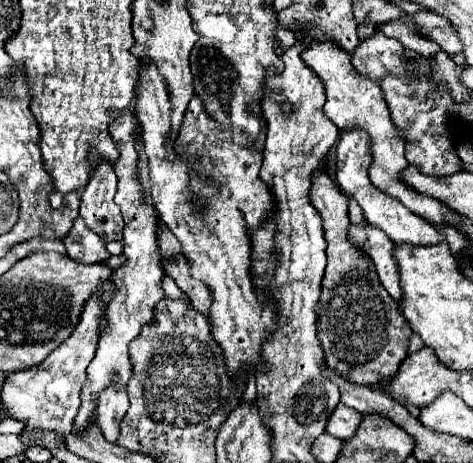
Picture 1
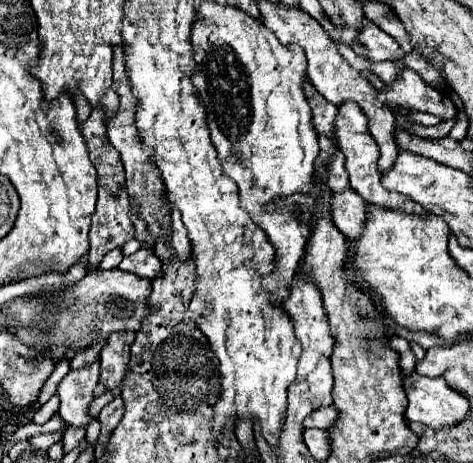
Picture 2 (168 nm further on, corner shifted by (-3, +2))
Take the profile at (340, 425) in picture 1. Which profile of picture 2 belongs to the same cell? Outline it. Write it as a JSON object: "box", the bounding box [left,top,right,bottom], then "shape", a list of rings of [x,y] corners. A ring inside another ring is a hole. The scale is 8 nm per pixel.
{"box":[303,406,339,430],"shape":[[[327,406],[323,410],[315,410],[315,414],[309,414],[303,422],[305,428],[323,428],[323,430],[329,430],[331,426],[335,426],[339,418],[339,412],[335,406]]]}

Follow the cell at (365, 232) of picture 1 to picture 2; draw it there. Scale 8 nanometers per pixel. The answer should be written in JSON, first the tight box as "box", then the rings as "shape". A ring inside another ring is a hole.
{"box":[331,190,367,240],"shape":[[[345,190],[339,194],[333,194],[331,198],[331,214],[335,220],[335,226],[351,240],[359,240],[367,222],[367,202],[359,198],[353,190]]]}

